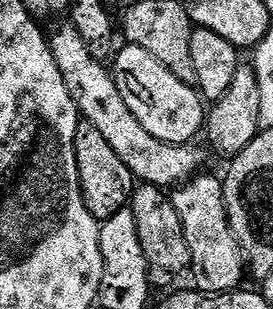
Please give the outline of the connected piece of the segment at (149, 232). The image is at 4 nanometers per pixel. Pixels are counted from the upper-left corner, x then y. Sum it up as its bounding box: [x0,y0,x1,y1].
[129,184,191,290]

